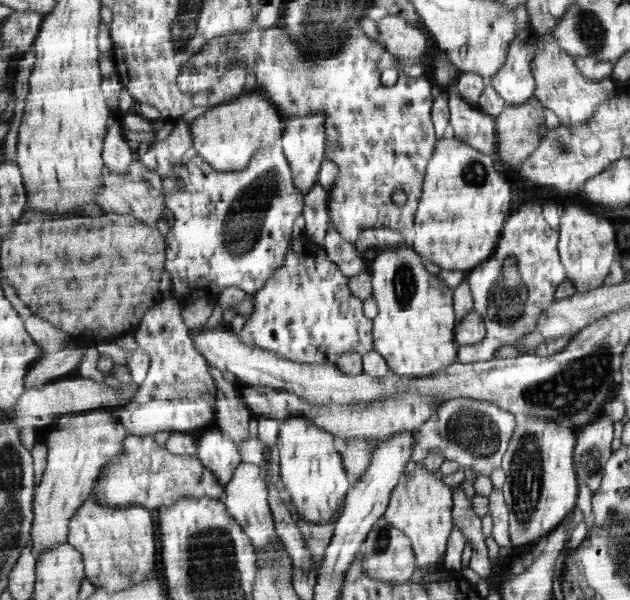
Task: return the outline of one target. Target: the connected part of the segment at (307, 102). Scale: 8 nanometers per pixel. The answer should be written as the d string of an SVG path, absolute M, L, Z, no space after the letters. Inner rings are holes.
M254 18L254 23L252 23L248 31L244 31L244 33L234 33L234 35L230 35L230 37L212 39L207 46L202 48L201 53L191 58L191 60L183 66L182 72L179 74L178 84L180 85L180 88L188 94L206 93L206 91L210 90L217 82L220 82L222 75L226 74L226 71L230 70L230 67L233 64L243 64L248 69L248 72L251 71L251 73L254 73L256 86L259 87L259 89L266 91L266 94L271 98L271 101L277 104L277 107L280 109L280 113L285 120L289 119L291 116L312 116L315 114L323 114L326 117L326 157L331 161L334 161L340 169L336 184L329 190L329 211L336 230L339 231L347 241L350 241L351 243L357 242L362 231L367 228L391 228L404 233L404 235L408 236L407 238L412 238L412 235L415 234L414 225L416 224L416 214L418 213L420 199L422 198L424 190L424 182L426 181L426 169L427 166L429 166L430 159L434 157L434 153L437 151L438 143L437 137L435 137L435 125L433 125L433 121L431 121L431 107L433 107L434 98L433 95L431 95L432 85L429 79L426 79L425 76L409 77L409 75L406 75L401 65L397 63L396 57L391 55L387 47L383 47L381 43L378 43L375 39L367 37L367 35L360 35L358 31L350 34L350 38L344 43L343 47L340 47L337 54L333 54L333 56L327 58L327 60L319 60L319 62L313 64L313 62L309 62L309 60L305 58L304 49L302 49L302 47L290 37L286 32L286 29L282 27L281 19L275 22L270 28L261 30ZM392 66L398 71L399 76L397 82L392 86L382 85L381 73ZM401 190L406 194L406 202L399 207L399 205L393 201L393 195L395 195L395 191Z

